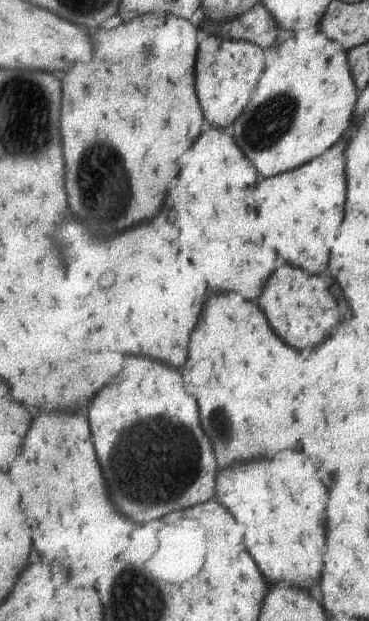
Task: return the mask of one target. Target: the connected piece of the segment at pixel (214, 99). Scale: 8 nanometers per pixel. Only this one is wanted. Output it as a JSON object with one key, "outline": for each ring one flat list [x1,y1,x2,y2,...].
{"outline":[[210,34,200,43,195,64,198,98,202,100,202,108,206,108,206,118,212,126,232,126,244,112,244,108,248,107,252,94,264,75,265,51,254,43,226,39,216,34]]}

